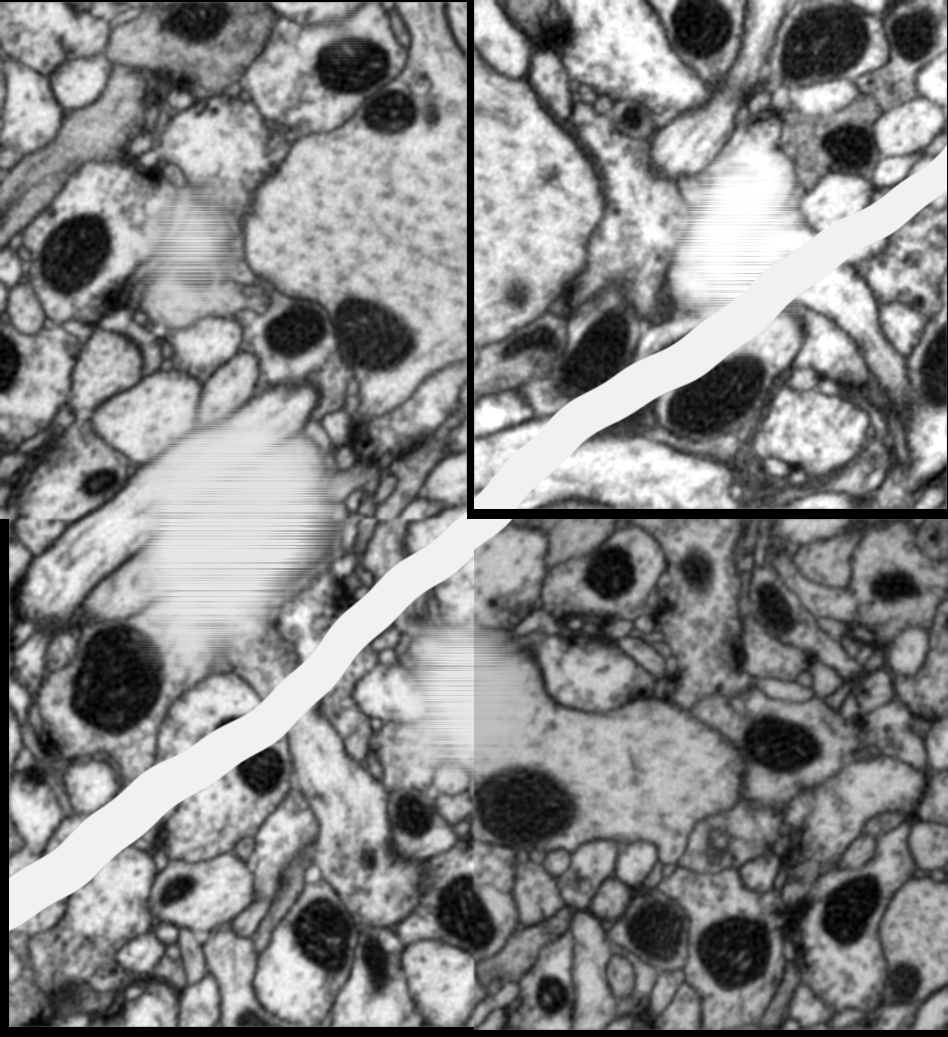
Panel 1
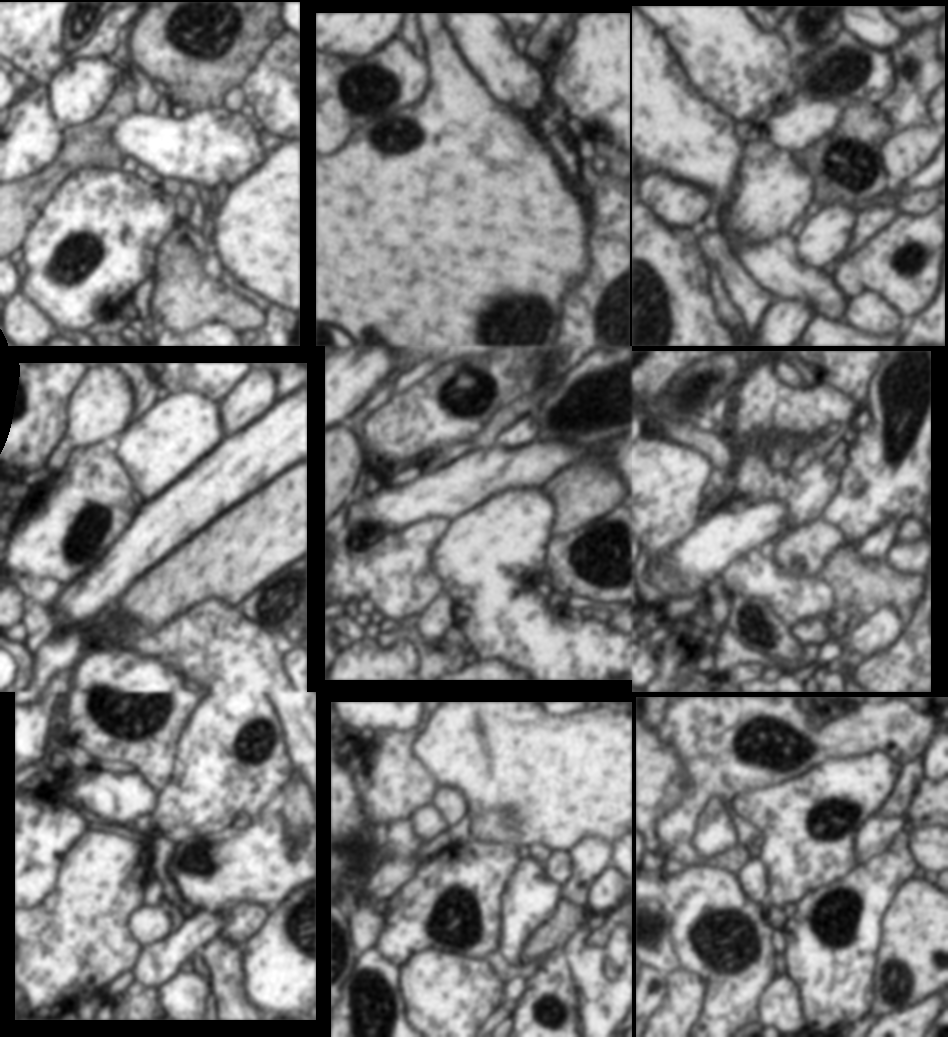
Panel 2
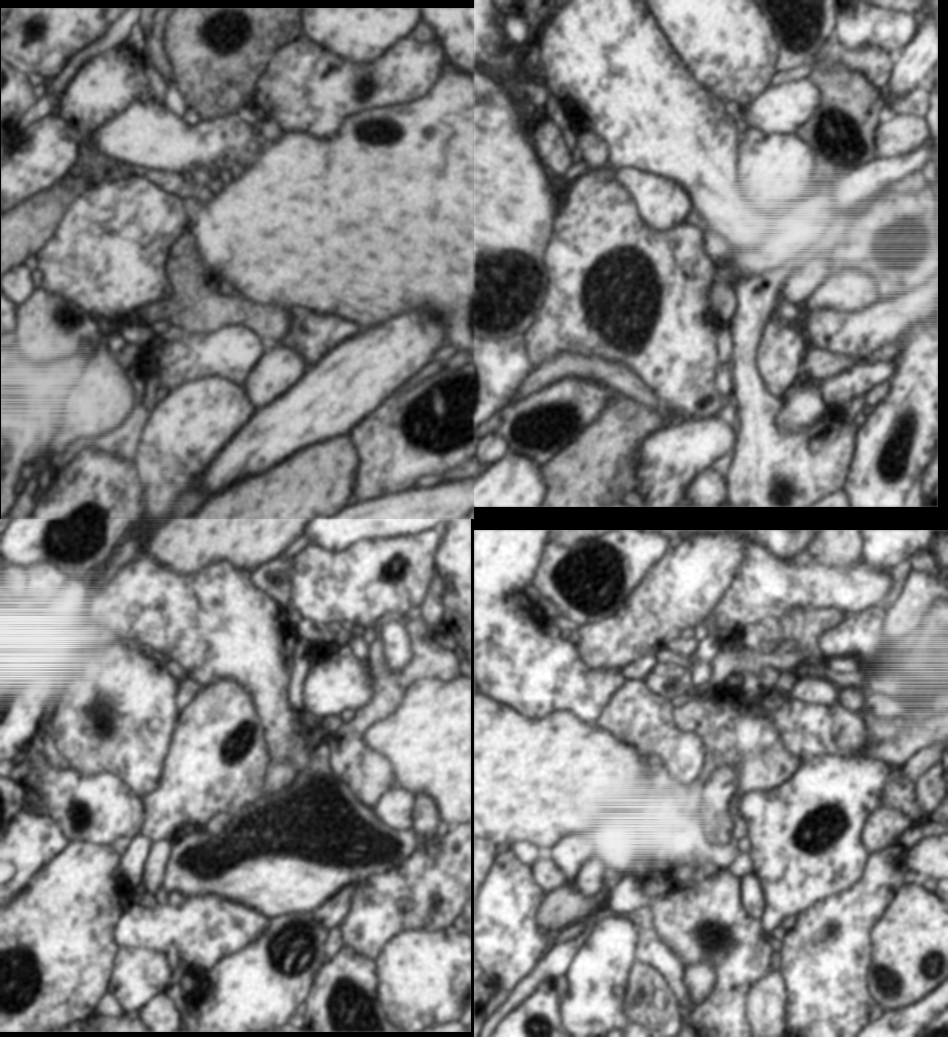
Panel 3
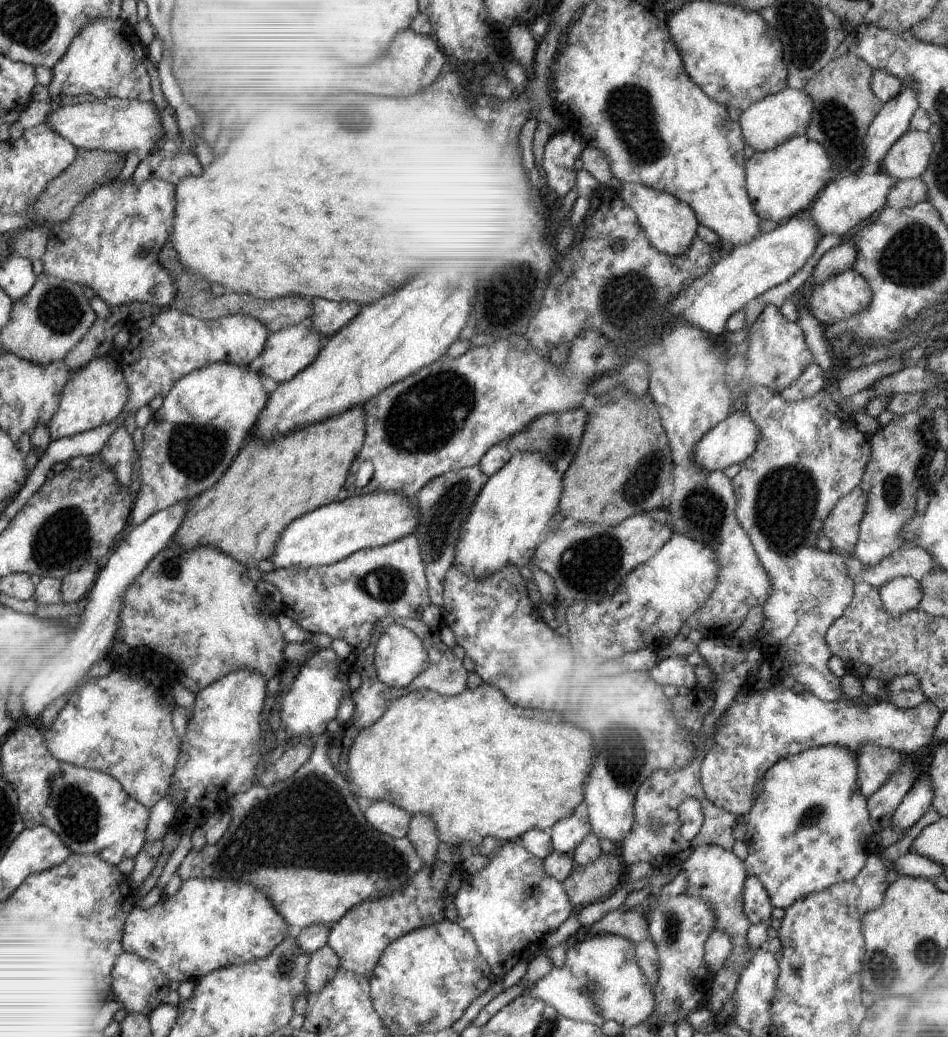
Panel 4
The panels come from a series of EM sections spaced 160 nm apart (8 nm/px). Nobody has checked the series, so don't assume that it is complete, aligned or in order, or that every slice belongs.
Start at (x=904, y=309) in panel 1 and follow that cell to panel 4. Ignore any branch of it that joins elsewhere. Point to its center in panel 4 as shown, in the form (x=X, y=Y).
(x=848, y=295)

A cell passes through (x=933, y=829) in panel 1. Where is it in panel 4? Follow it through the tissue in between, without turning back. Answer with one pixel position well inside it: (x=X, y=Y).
(x=945, y=841)

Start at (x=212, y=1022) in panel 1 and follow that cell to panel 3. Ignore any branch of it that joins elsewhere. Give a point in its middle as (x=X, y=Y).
(x=160, y=1015)

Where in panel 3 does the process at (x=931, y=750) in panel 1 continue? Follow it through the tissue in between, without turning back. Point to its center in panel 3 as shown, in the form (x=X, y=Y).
(x=931, y=789)

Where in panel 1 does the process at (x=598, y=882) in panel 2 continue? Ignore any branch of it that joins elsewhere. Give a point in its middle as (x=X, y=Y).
(x=611, y=902)

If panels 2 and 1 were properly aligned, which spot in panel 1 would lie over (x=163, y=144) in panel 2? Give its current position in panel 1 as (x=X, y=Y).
(x=162, y=133)

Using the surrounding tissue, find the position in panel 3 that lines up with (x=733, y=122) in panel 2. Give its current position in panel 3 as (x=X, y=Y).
(x=727, y=105)

